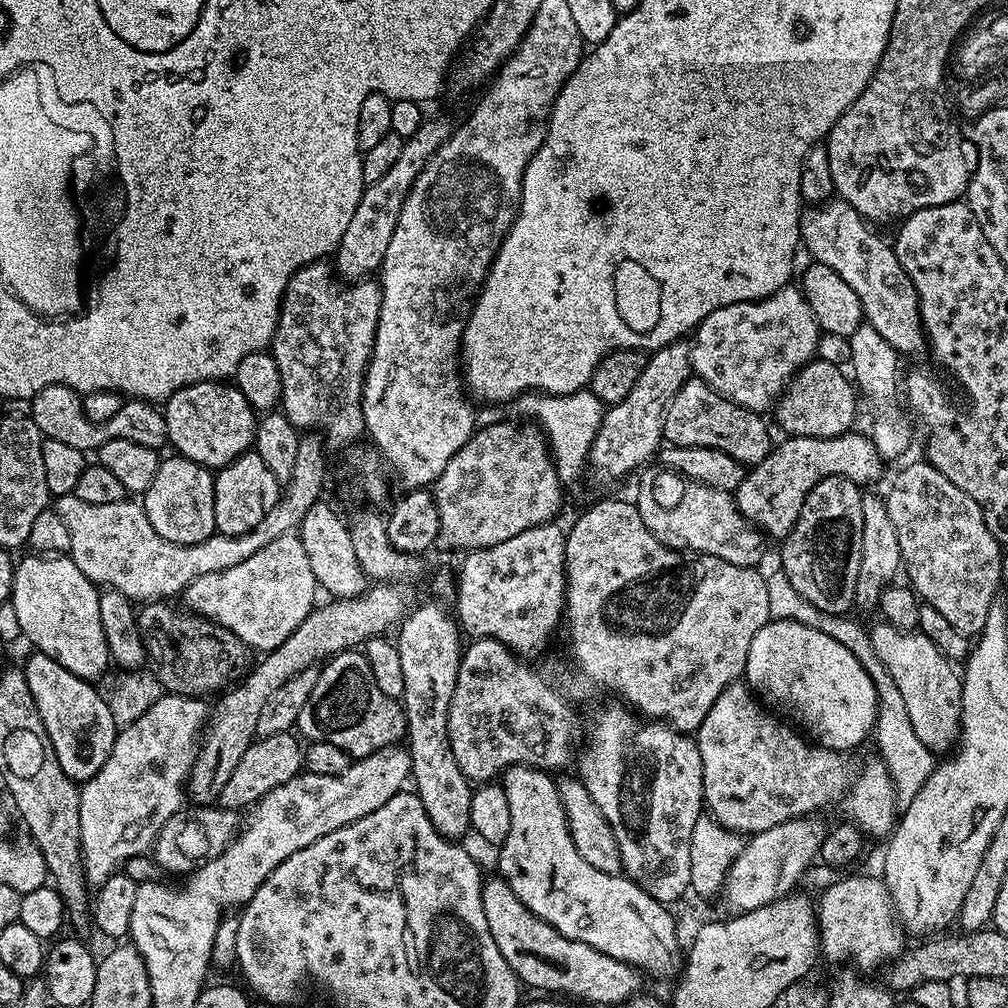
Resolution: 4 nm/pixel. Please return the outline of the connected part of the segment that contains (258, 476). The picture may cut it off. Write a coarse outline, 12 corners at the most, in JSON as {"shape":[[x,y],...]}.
{"shape":[[249,450],[214,476],[214,522],[244,536],[278,501],[281,481]]}

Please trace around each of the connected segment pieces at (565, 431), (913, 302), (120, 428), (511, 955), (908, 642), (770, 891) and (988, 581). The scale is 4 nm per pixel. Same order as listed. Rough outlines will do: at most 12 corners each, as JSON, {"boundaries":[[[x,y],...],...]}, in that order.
{"boundaries":[[[593,392],[528,394],[561,481],[588,468],[606,405]],[[845,200],[803,209],[800,239],[905,357],[925,351],[896,249]],[[46,386],[30,401],[45,440],[85,454],[127,438],[168,444],[163,411],[129,399],[105,424],[86,418],[81,393]],[[503,878],[482,910],[521,985],[619,1006],[637,969],[566,938]],[[877,622],[874,654],[933,754],[951,753],[962,676],[918,630]],[[812,816],[749,835],[724,875],[736,914],[789,895],[819,857]],[[927,462],[886,499],[907,583],[979,637],[1002,583],[984,512]]]}

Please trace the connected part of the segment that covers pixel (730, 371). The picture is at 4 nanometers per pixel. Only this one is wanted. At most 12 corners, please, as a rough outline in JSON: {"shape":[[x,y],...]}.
{"shape":[[803,292],[722,306],[692,372],[764,414],[817,355]]}

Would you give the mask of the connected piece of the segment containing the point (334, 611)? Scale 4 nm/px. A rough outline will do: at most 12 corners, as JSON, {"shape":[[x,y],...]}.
{"shape":[[376,582],[314,607],[229,687],[186,781],[219,801],[278,686],[404,620],[403,587]]}

